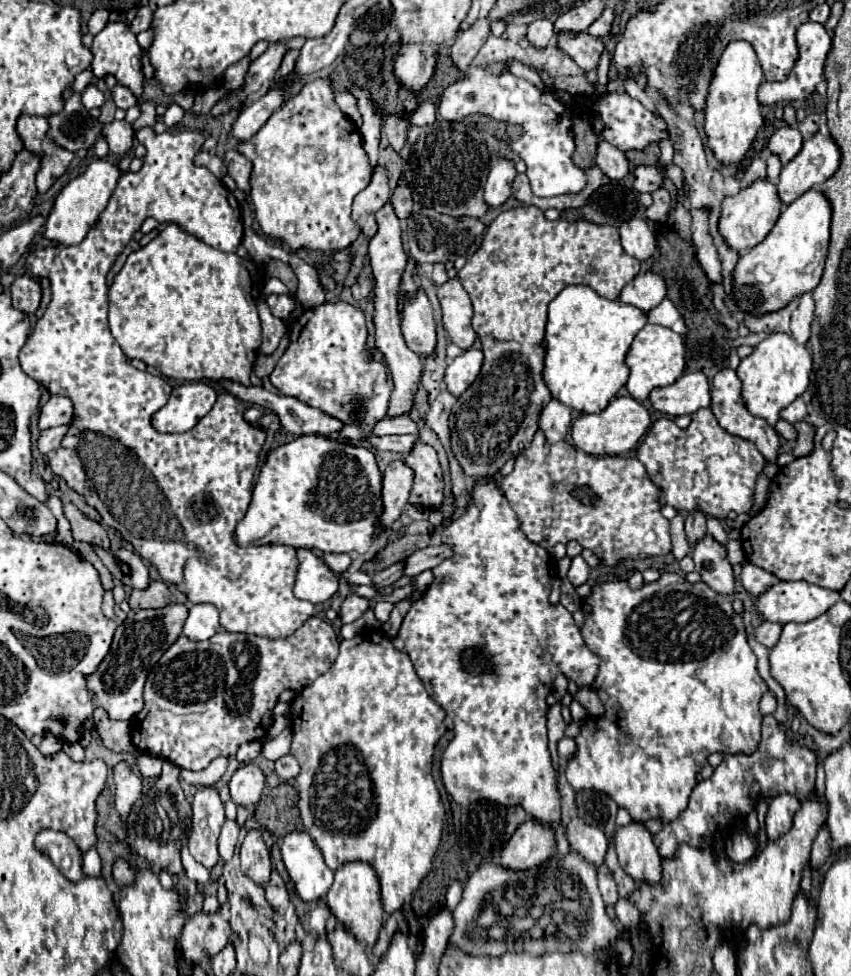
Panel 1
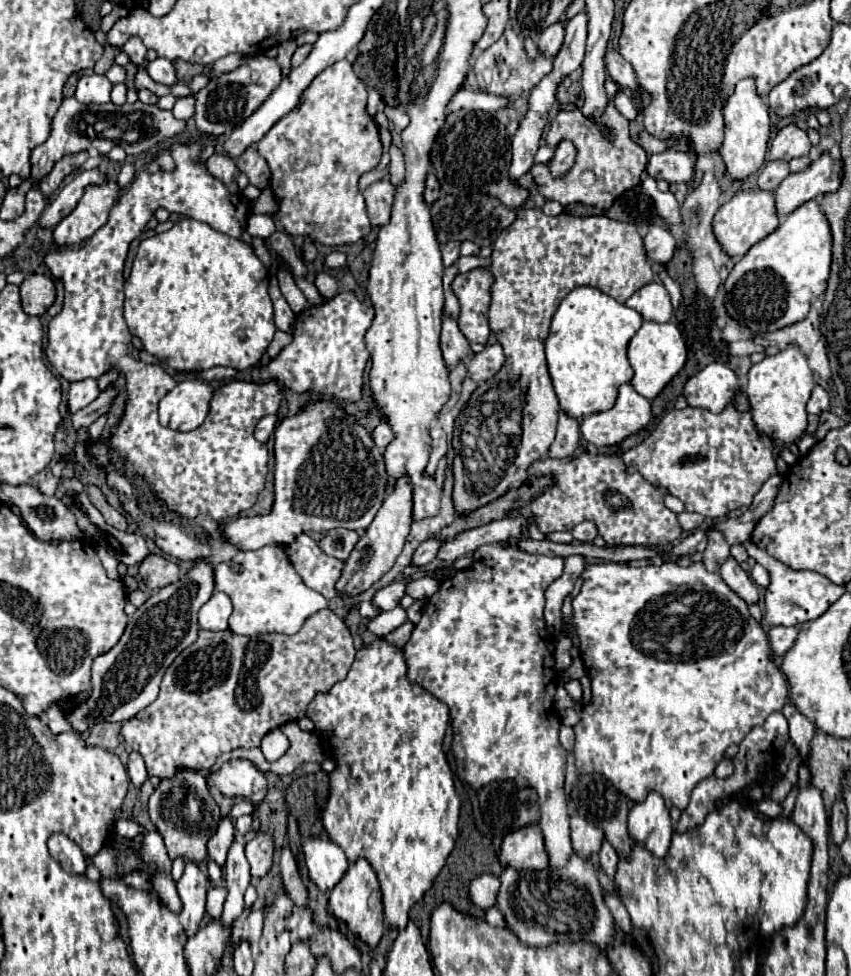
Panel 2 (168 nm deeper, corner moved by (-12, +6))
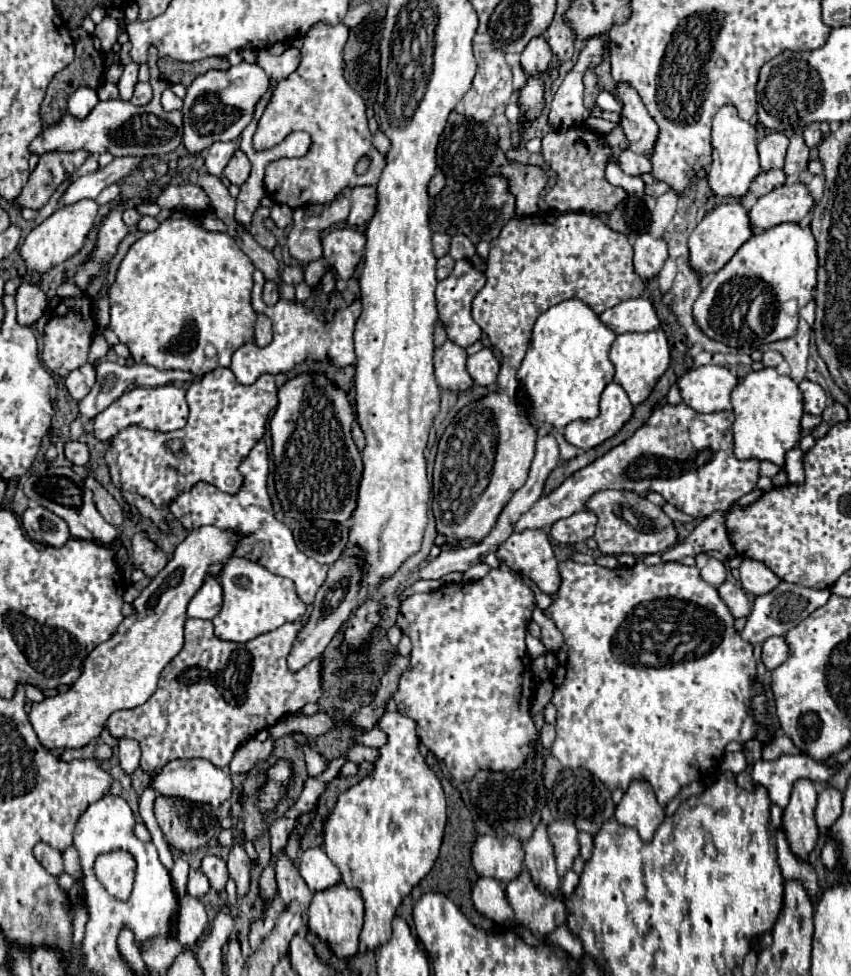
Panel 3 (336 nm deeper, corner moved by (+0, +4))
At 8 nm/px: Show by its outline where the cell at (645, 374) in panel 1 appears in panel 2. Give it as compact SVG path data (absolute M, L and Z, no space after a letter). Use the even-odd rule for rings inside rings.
M643 322L639 332L629 342L627 358L635 372L631 386L647 400L653 400L669 384L669 380L683 368L683 364L687 360L687 346L685 346L685 340L683 340L679 328L673 322L663 322L663 324Z

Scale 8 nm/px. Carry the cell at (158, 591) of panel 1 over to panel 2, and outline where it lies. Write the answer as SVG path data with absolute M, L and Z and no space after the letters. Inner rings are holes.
M149 554L149 558L143 560L139 566L139 574L147 588L159 590L159 588L169 586L179 580L179 566L175 562L161 558L161 556Z

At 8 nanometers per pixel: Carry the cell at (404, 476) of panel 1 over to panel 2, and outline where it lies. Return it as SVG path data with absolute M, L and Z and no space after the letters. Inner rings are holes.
M397 478L397 486L393 486L393 490L389 490L389 494L387 494L383 506L379 508L377 516L373 518L369 530L365 530L363 538L357 542L357 546L353 548L351 556L345 562L341 580L337 582L337 590L345 598L351 598L351 596L367 590L395 564L395 558L399 556L399 552L405 544L405 538L409 534L411 522L413 522L413 484L409 482L409 478Z

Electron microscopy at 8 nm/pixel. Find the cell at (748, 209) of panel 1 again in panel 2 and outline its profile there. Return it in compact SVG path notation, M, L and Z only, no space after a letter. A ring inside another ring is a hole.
M741 190L737 192L727 204L719 208L719 212L713 218L713 232L719 240L719 244L725 248L725 252L733 258L745 256L747 250L757 244L759 240L767 238L771 232L779 228L781 220L777 216L775 208L775 196L769 190Z

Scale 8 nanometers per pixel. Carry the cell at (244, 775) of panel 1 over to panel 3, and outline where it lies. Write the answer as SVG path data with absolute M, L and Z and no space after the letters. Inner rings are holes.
M171 760L151 780L151 788L155 788L161 796L169 796L169 798L173 796L173 798L183 798L191 802L205 802L211 806L219 806L231 796L233 782L225 770L215 768L207 760Z

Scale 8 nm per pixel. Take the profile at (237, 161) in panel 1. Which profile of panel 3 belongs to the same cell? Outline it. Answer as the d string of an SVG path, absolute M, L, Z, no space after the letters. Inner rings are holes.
M237 150L237 152L233 154L233 158L229 160L229 164L227 164L227 168L225 168L223 174L231 180L231 184L241 186L241 184L249 178L249 172L251 172L251 162L249 162L249 158L245 156L245 152Z

